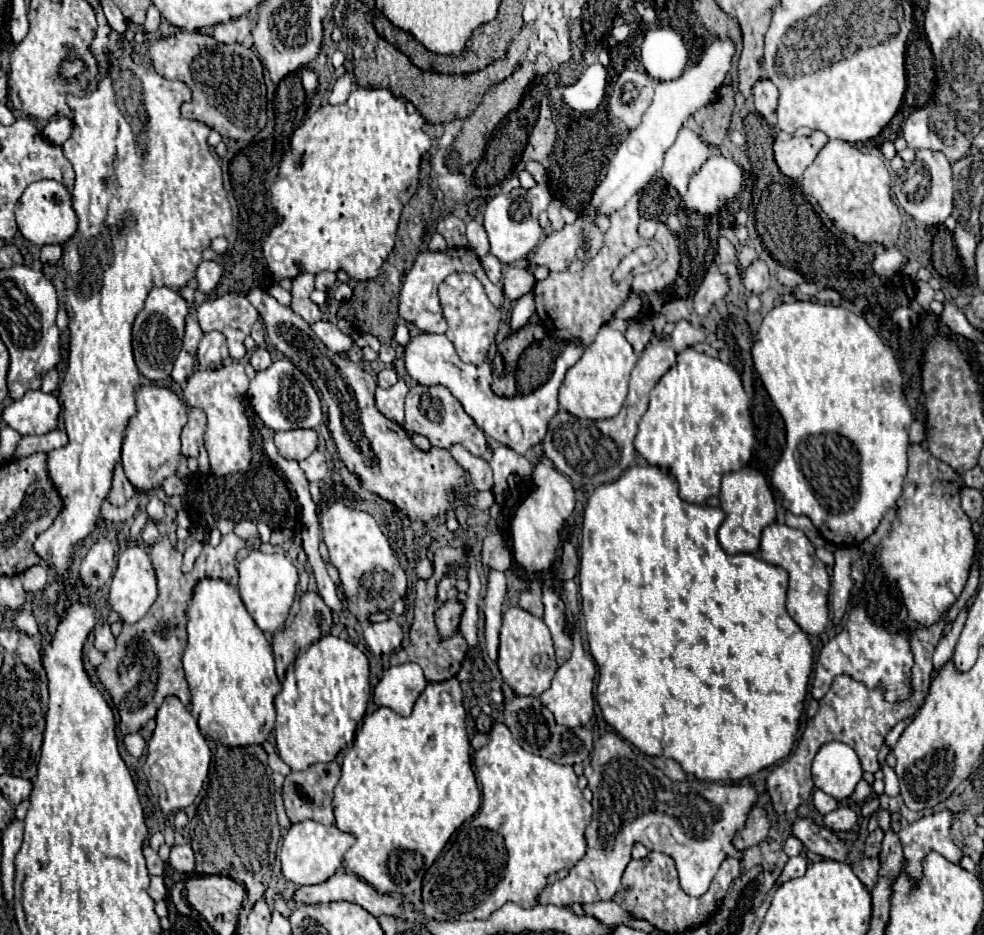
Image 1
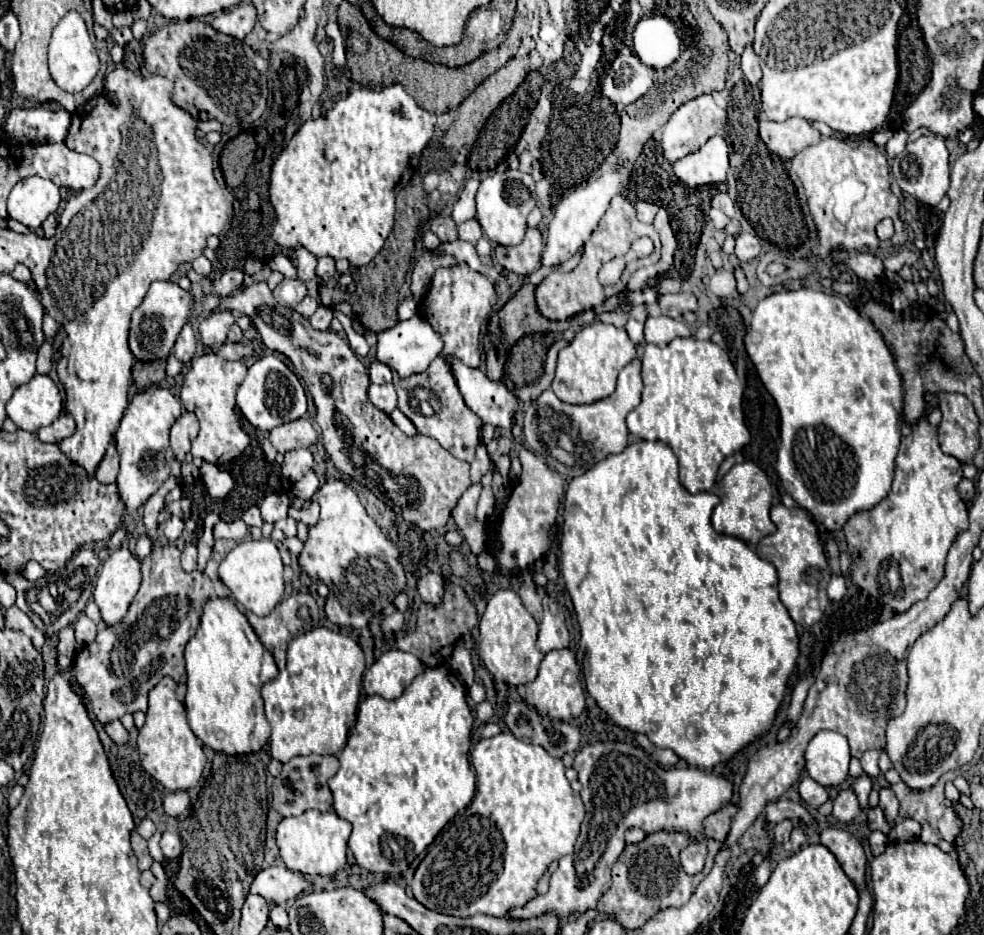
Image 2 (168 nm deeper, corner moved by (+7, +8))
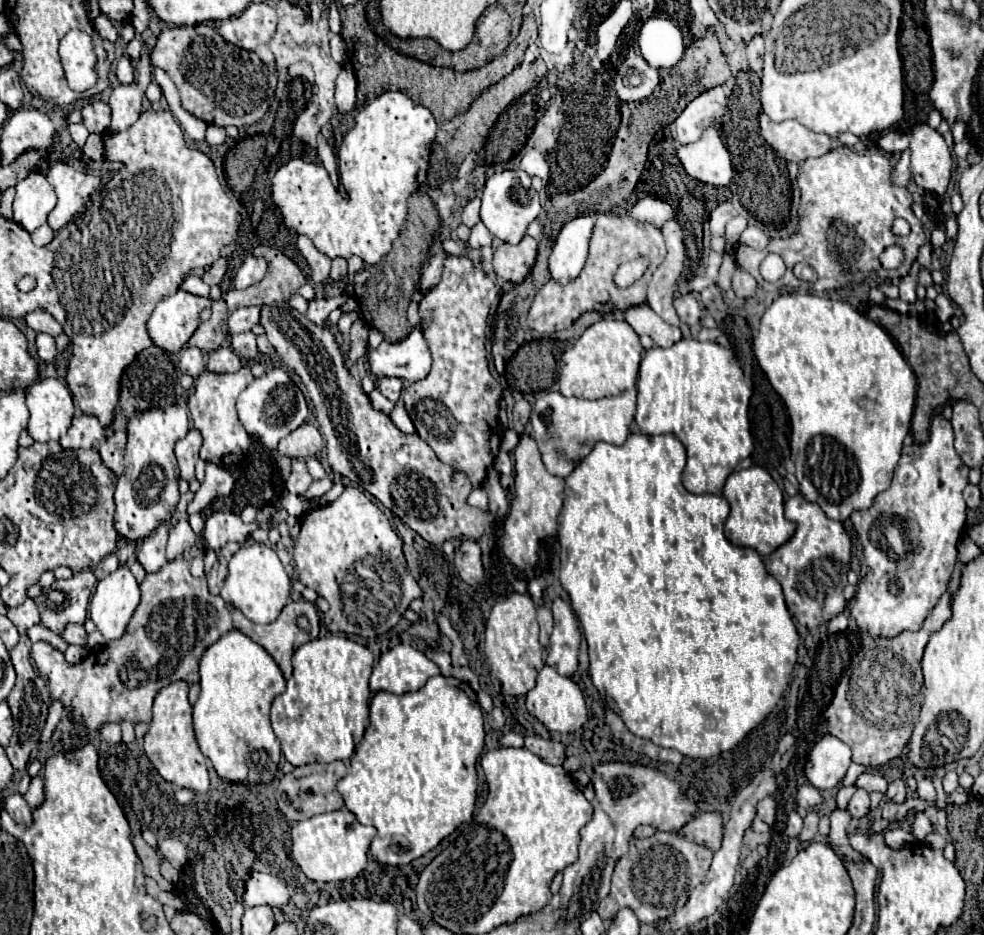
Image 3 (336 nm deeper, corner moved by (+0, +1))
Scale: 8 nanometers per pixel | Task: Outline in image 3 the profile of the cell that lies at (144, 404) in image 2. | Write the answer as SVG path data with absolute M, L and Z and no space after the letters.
M172 405L166 409L150 409L134 413L128 421L128 445L126 445L126 471L118 479L114 501L114 527L126 541L146 539L156 531L162 521L168 521L180 499L178 491L178 465L174 457L174 445L190 429L188 411Z

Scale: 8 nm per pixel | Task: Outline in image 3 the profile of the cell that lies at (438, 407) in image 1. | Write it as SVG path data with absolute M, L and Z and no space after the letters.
M464 255L446 257L442 263L440 283L432 287L420 301L422 333L430 347L432 369L426 379L410 383L402 391L402 399L416 427L416 433L432 447L442 463L450 465L456 473L466 473L472 487L480 487L484 483L486 471L492 467L502 441L502 427L498 423L498 401L502 397L502 391L488 371L487 351L484 347L484 329L487 327L490 305L498 299L498 295L500 291L496 283L482 269L474 267L470 259L466 259Z

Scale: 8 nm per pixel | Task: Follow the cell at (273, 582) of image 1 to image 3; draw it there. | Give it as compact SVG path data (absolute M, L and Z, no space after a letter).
M262 543L242 545L230 559L228 571L230 573L220 591L222 599L226 599L232 607L238 607L254 623L272 623L290 595L290 577L286 575L276 551Z

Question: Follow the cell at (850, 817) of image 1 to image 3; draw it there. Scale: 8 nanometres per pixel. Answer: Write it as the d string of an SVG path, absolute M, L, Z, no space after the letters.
M856 789L856 793L854 793L852 799L850 799L848 811L850 811L856 819L862 819L862 817L868 813L868 807L870 807L868 791L866 791L866 789Z

